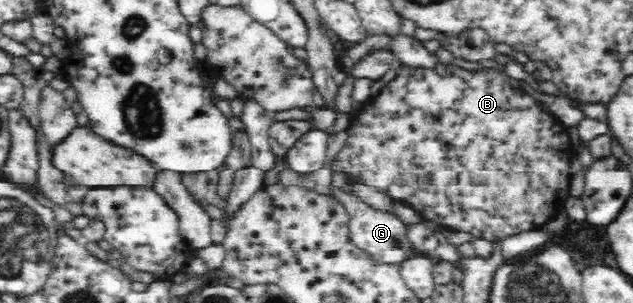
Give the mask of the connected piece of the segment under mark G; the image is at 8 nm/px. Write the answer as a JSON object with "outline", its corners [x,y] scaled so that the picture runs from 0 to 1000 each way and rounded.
{"outline":[[[524,611],[521,640],[539,667],[550,700],[551,719],[551,776],[556,802],[566,818],[578,822],[585,842],[605,868],[633,868],[637,858],[656,842],[656,818],[641,782],[643,749],[638,733],[619,700],[594,693],[573,667],[559,634],[547,630],[543,617]]]}

